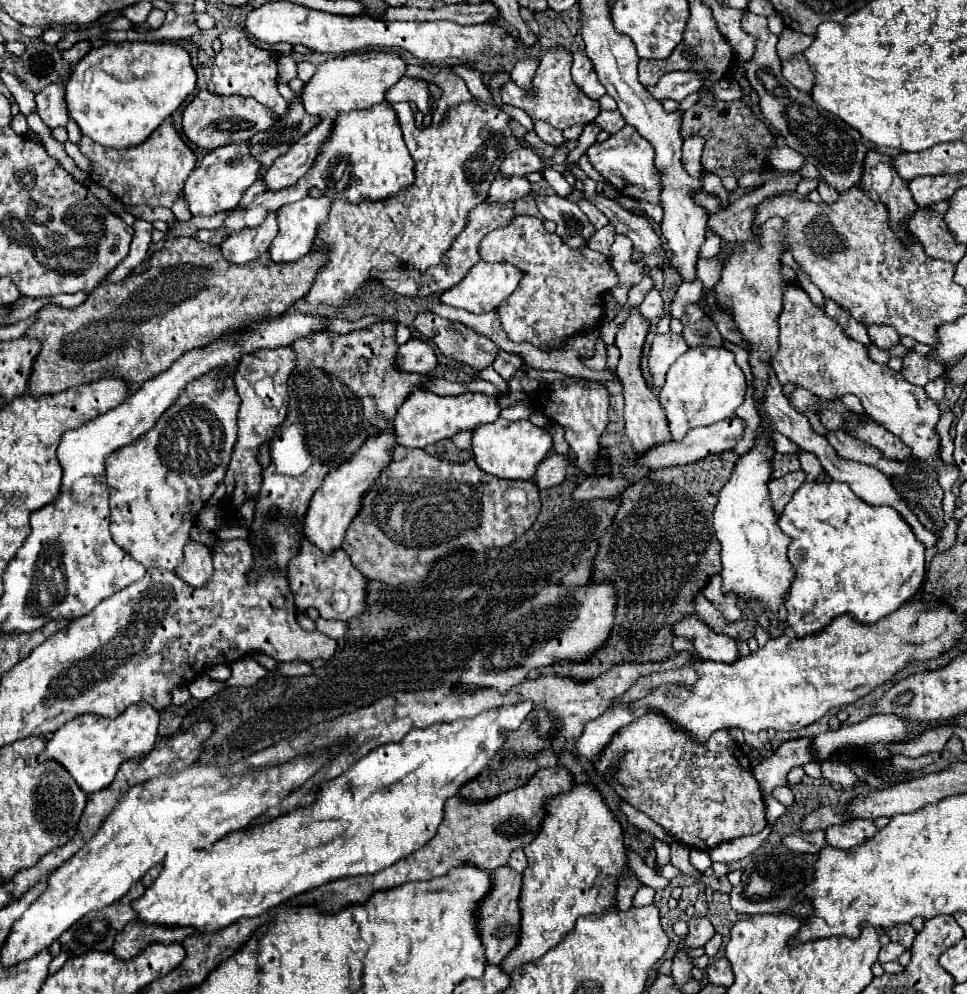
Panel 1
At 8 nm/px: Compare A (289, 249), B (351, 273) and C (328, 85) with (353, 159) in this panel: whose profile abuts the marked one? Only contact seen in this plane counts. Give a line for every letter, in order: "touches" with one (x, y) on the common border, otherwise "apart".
A: touches (293, 202)
B: touches (411, 158)
C: touches (358, 109)

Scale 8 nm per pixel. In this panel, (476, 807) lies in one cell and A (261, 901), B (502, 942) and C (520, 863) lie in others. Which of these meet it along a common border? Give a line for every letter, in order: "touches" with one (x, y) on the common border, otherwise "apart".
A: touches (383, 868)
B: touches (498, 867)
C: touches (512, 852)

